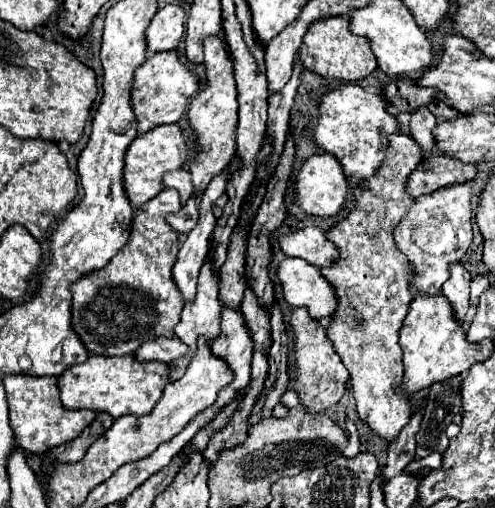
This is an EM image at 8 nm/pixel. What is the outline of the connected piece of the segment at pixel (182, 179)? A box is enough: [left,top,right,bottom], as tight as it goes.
[163,169,193,203]

